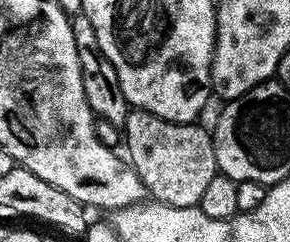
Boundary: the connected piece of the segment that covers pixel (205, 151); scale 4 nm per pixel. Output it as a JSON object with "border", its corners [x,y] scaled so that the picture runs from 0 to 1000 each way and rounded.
{"border":[[[459,446],[421,525],[421,599],[424,612],[441,612],[438,661],[448,669],[455,702],[476,723],[476,740],[490,740],[500,802],[559,847],[631,864],[679,860],[724,740],[738,740],[738,723],[752,707],[731,554],[714,529],[703,537],[690,508],[576,500],[500,450]]]}

